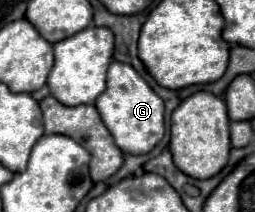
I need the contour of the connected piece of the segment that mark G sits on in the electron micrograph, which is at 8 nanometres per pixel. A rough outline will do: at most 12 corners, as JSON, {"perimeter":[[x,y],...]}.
{"perimeter":[[113,60],[95,102],[125,154],[165,134],[163,100]]}

